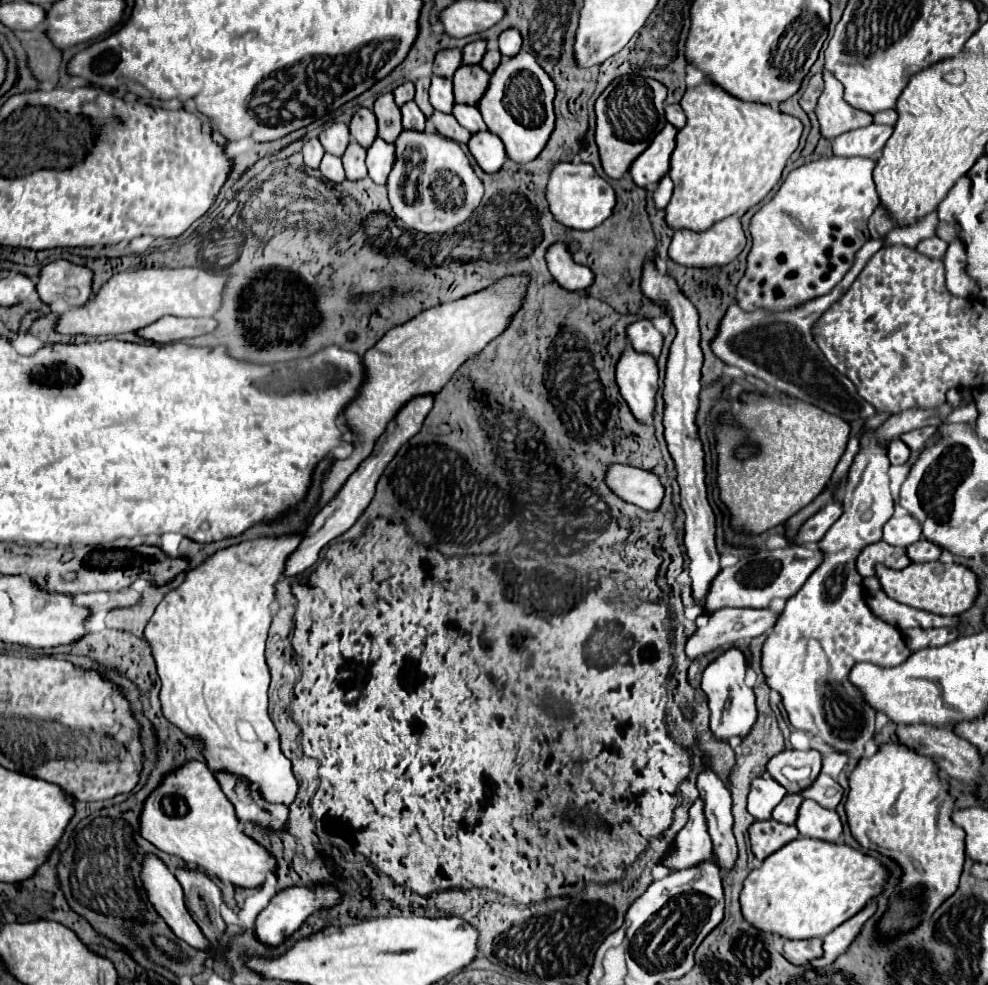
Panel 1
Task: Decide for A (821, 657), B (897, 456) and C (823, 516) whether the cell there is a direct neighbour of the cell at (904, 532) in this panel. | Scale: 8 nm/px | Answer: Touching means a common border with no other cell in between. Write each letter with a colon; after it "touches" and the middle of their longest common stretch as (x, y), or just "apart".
A: touches (885, 523)
B: apart
C: apart

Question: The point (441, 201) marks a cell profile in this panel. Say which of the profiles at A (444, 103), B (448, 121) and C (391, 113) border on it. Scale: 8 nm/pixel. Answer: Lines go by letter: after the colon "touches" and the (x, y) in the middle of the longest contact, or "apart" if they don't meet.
A: apart
B: touches (446, 137)
C: touches (396, 136)

